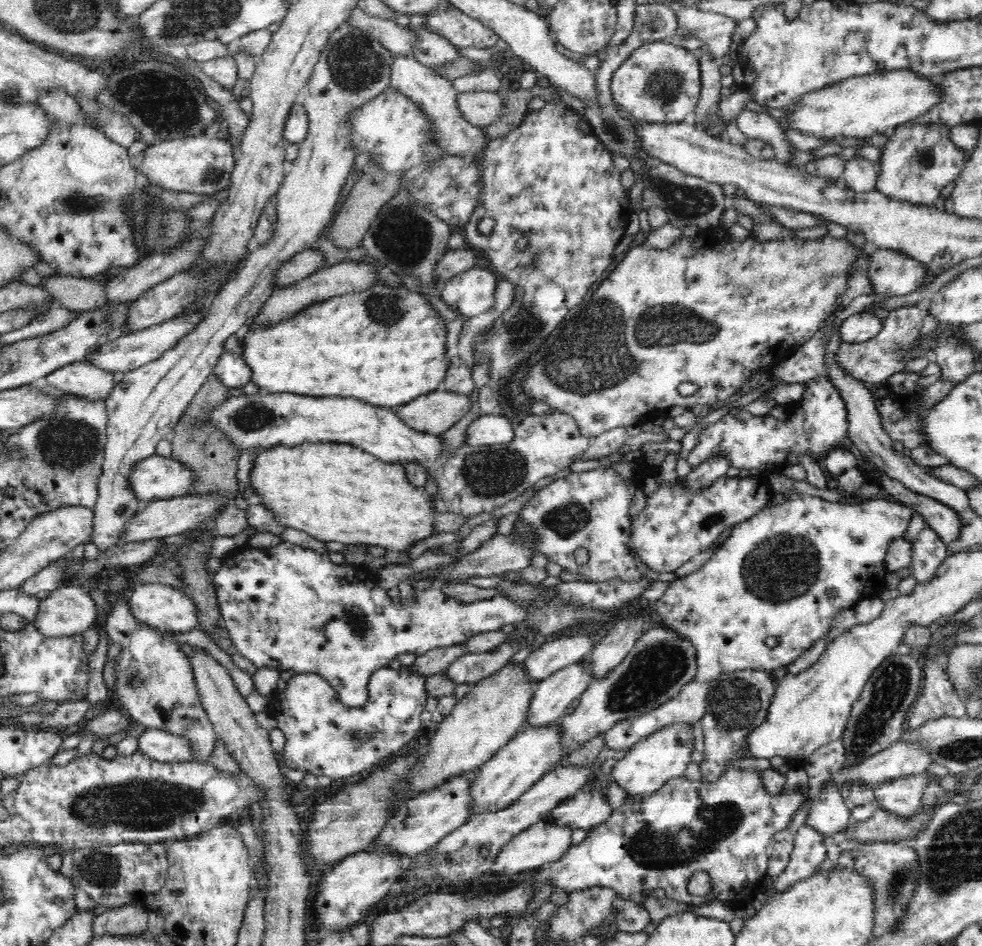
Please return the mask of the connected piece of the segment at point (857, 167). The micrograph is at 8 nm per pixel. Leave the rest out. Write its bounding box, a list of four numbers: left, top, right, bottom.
[843,156,879,193]

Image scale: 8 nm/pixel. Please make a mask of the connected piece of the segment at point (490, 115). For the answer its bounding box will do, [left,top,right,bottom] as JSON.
[456,90,504,127]

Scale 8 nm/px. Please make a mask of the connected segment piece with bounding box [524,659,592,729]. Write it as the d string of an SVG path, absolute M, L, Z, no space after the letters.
M582 659L535 684L524 723L528 727L542 729L559 722L566 708L580 698L592 682L590 669L589 661Z

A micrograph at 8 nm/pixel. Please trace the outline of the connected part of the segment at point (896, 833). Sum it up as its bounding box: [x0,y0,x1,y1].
[842,804,942,843]

